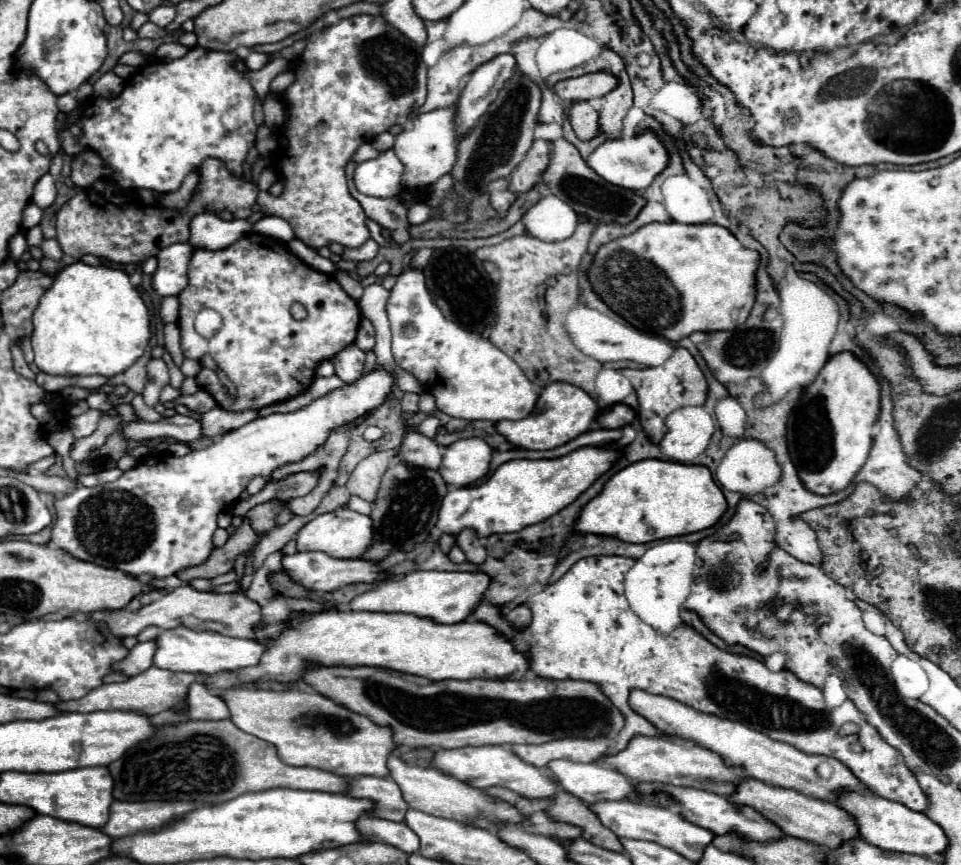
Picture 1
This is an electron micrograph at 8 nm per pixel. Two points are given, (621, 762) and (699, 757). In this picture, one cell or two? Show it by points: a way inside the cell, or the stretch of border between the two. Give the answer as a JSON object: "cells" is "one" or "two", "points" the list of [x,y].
{"cells":"one","points":[[660,761]]}

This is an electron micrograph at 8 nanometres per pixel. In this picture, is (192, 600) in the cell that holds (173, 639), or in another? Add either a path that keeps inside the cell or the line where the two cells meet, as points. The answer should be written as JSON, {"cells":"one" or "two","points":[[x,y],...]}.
{"cells":"two","points":[[160,630],[169,630],[184,625],[192,628],[192,630],[207,630],[234,638],[255,640]]}

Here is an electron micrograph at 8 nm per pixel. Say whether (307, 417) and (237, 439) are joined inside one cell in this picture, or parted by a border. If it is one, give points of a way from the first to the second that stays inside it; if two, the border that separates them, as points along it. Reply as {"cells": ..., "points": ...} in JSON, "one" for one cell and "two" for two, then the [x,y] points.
{"cells":"one","points":[[238,440]]}

